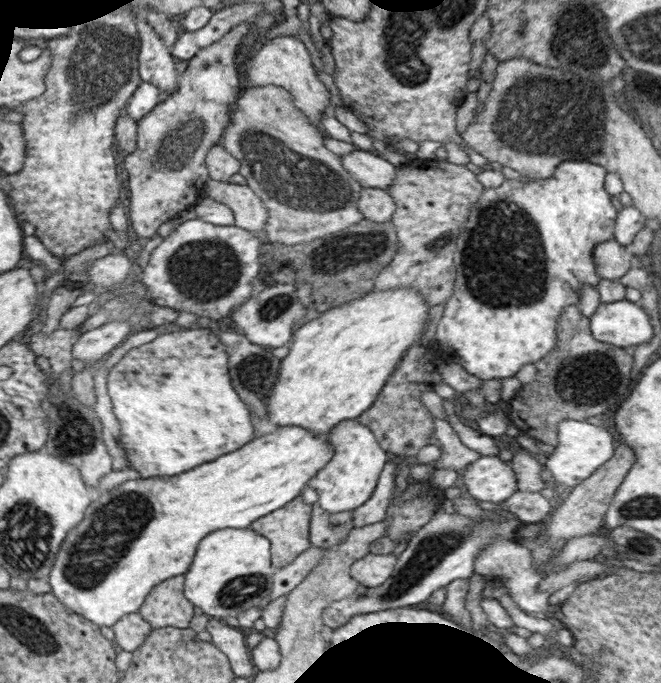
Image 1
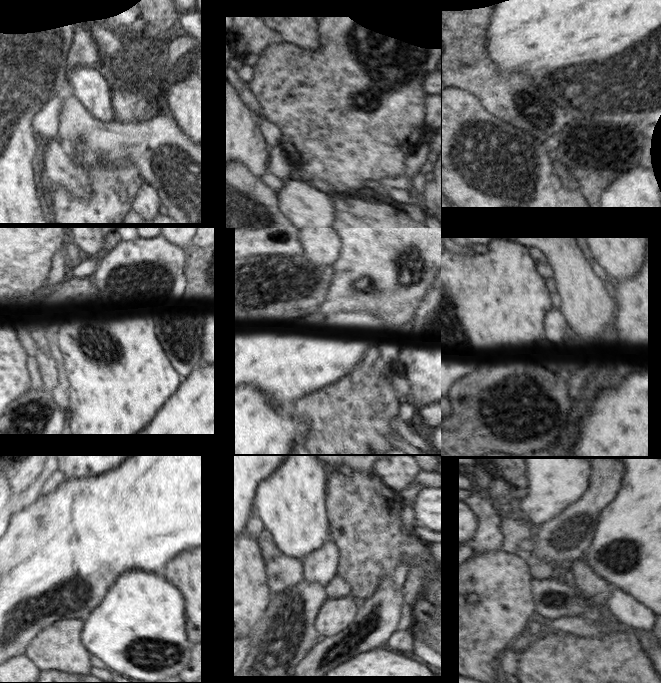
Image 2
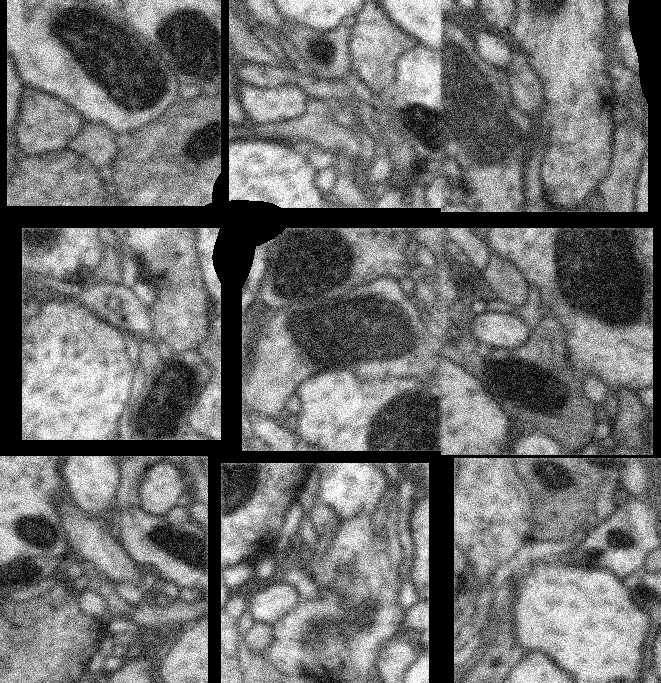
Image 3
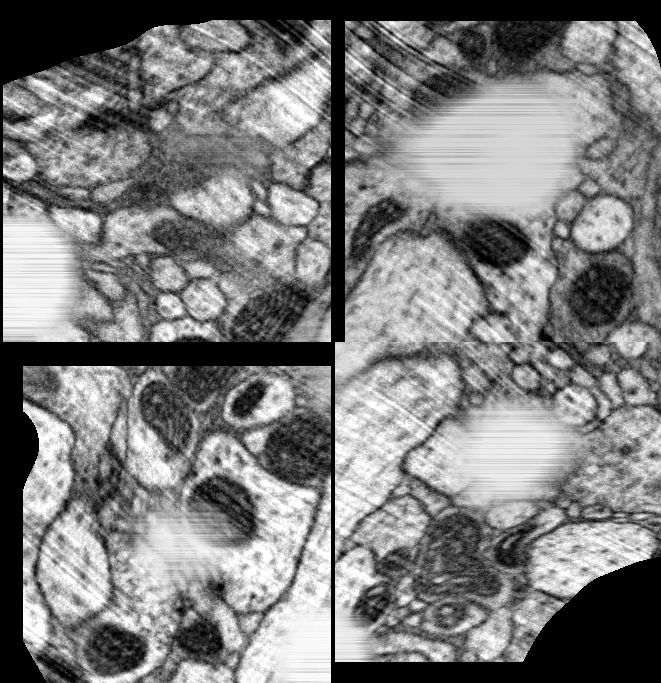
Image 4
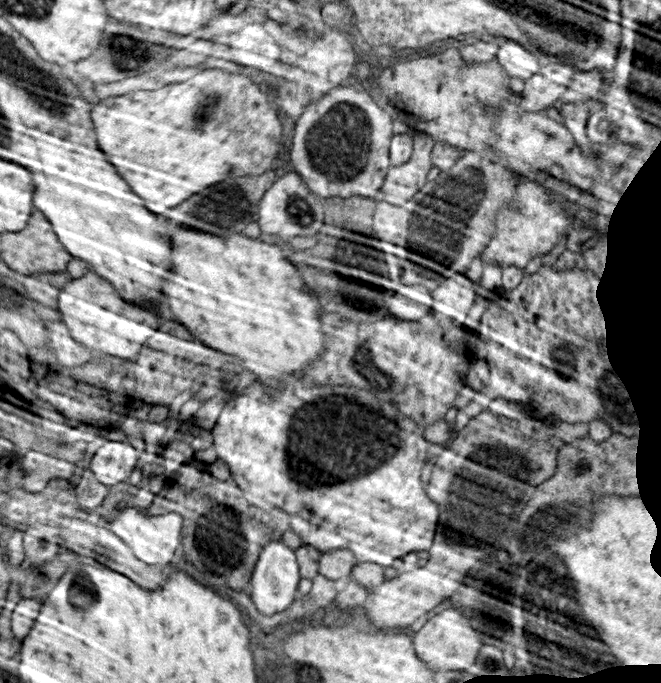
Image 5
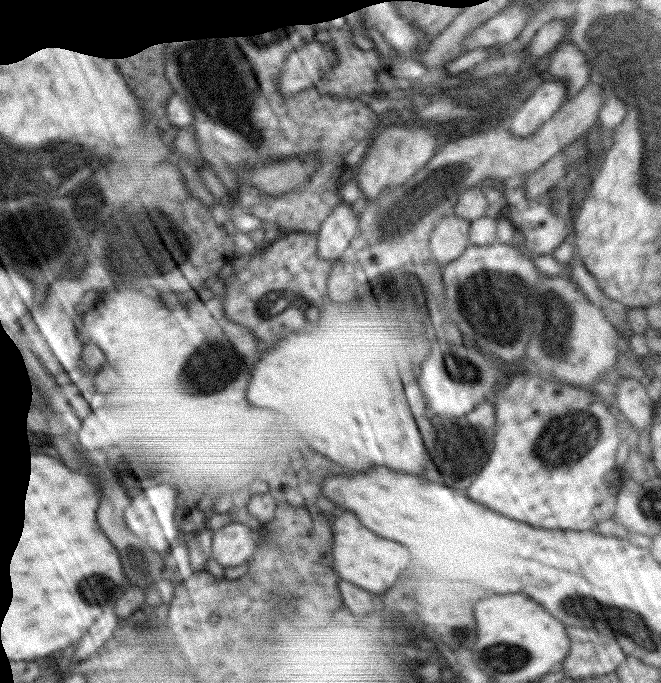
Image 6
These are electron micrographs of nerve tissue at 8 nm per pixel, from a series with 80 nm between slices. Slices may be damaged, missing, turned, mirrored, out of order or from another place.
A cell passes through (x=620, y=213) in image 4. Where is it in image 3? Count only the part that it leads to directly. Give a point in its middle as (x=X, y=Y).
(x=500, y=330)

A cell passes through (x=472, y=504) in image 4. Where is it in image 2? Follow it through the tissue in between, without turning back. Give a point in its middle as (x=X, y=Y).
(x=323, y=564)

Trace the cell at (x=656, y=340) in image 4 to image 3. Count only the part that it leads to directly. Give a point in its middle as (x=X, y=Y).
(x=90, y=468)

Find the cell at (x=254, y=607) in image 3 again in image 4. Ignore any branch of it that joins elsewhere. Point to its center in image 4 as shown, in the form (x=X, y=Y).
(x=288, y=204)

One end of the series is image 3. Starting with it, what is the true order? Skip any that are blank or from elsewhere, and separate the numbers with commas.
3, 1, 5, 2, 6, 4

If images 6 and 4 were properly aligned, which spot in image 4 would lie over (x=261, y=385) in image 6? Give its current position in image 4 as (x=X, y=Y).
(x=459, y=283)

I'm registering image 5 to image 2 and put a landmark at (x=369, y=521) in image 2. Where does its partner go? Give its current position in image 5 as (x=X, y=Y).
(x=97, y=400)

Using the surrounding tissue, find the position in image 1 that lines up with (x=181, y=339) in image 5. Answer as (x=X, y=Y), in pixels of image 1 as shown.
(x=378, y=407)

